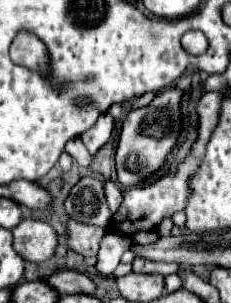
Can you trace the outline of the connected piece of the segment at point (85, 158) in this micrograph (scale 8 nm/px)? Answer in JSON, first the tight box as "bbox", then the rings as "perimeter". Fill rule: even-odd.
{"bbox":[65,138,93,166],"perimeter":[[[80,138],[69,140],[67,146],[65,146],[65,150],[67,150],[81,166],[89,166],[93,161],[93,157],[90,155]]]}

